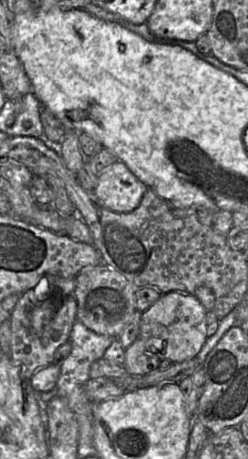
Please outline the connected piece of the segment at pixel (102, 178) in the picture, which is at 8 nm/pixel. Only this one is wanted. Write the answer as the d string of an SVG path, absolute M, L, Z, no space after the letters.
M116 161L99 175L94 194L108 209L124 213L137 208L147 190L124 162Z

